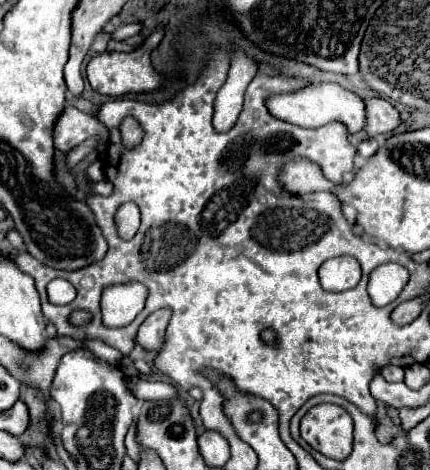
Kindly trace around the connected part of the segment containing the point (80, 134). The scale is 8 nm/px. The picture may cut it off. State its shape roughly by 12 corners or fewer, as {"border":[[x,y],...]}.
{"border":[[67,107],[55,125],[55,147],[69,153],[89,137],[109,139],[101,121]]}

